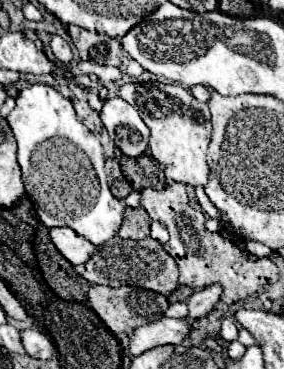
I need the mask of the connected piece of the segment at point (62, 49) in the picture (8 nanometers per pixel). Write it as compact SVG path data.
M52 35L52 37L50 37L50 49L52 49L54 57L56 57L60 63L64 63L64 65L70 63L70 59L72 59L72 51L70 51L70 45L68 45L62 37Z

